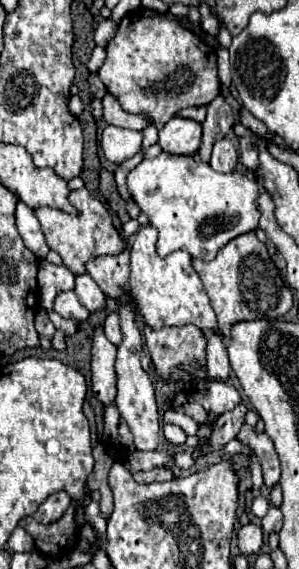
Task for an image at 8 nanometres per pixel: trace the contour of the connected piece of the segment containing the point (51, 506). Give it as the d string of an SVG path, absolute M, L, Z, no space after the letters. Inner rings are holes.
M57 492L57 494L51 494L39 508L37 512L33 514L33 518L41 524L51 524L55 520L59 520L59 516L63 516L65 508L69 508L71 504L71 496L67 492Z

